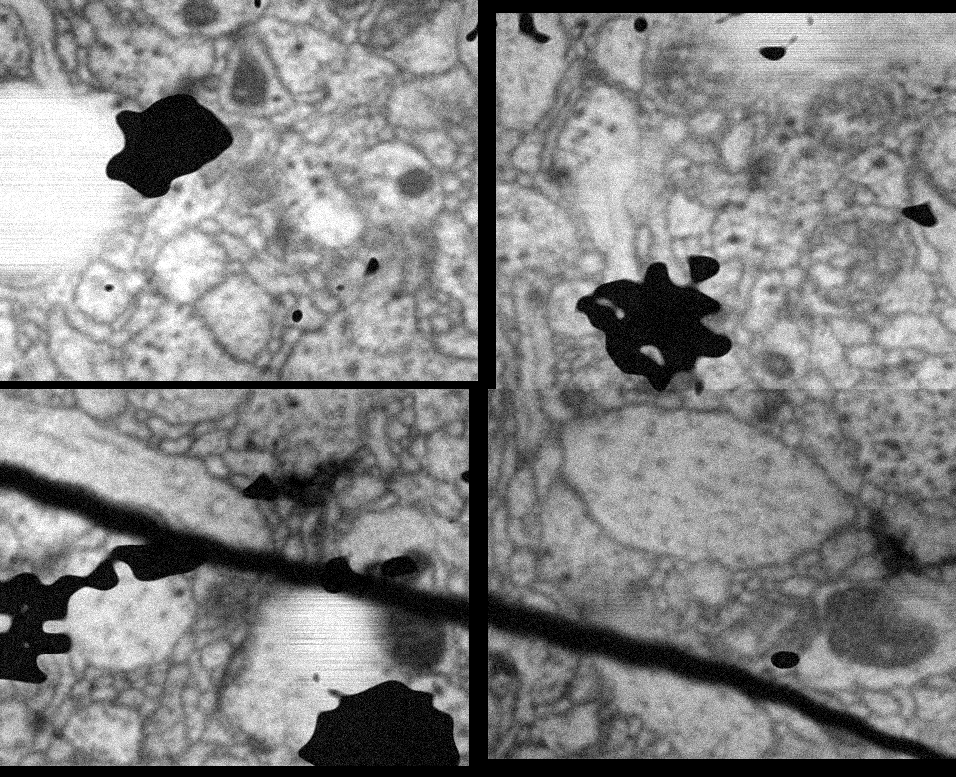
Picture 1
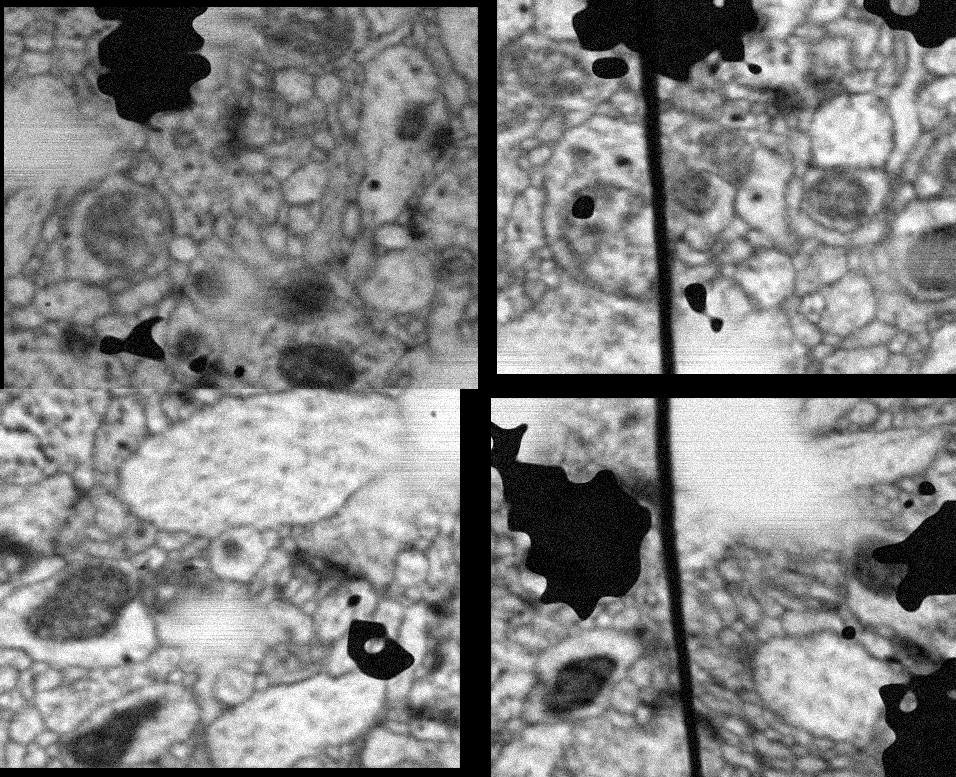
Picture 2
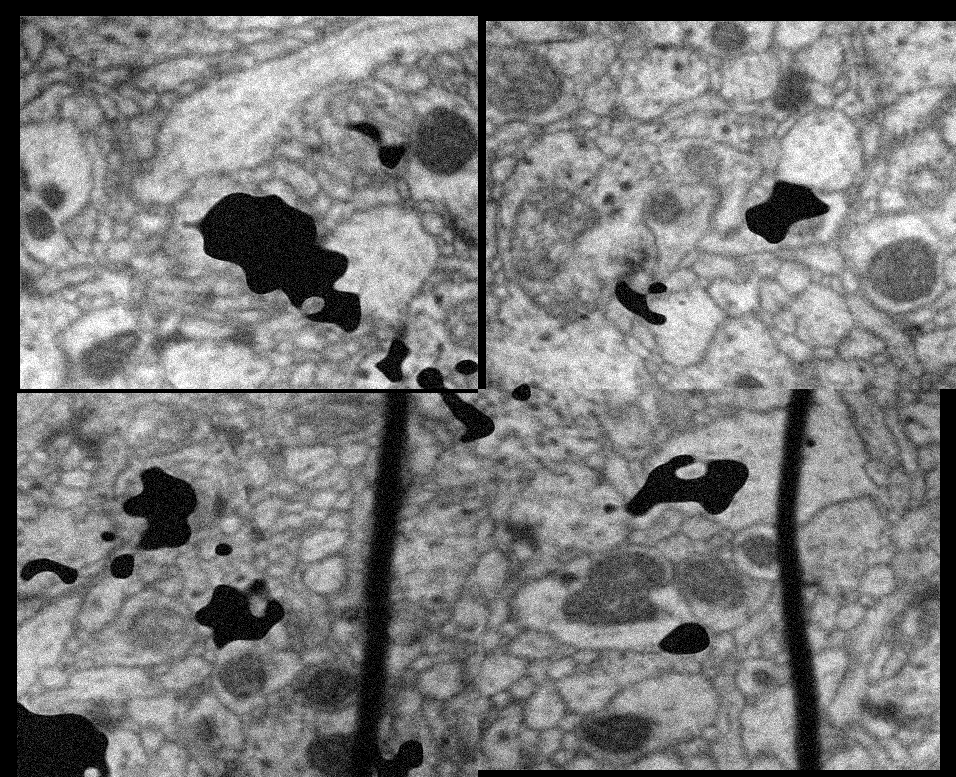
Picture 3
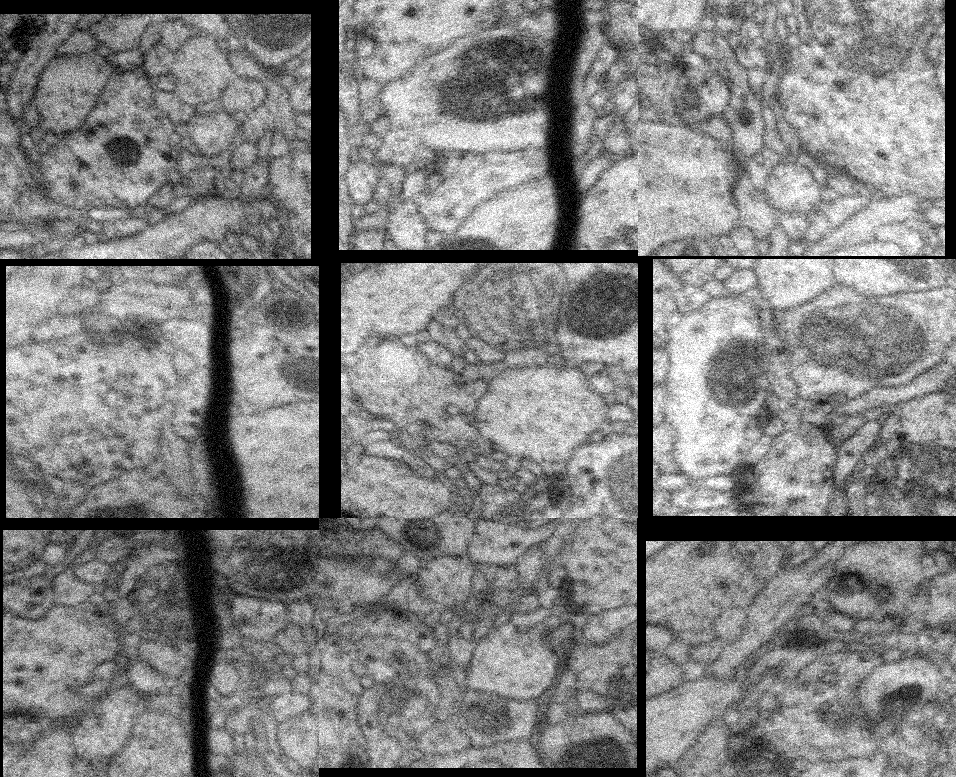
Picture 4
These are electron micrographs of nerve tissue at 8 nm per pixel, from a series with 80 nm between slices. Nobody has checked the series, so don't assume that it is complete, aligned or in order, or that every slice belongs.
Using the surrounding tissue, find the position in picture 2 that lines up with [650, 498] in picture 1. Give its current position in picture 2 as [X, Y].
[300, 469]

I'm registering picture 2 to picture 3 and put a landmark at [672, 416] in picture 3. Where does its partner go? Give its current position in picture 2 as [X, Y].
[162, 416]

